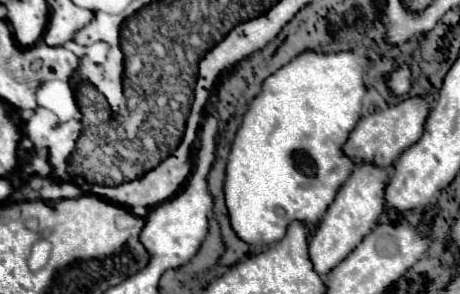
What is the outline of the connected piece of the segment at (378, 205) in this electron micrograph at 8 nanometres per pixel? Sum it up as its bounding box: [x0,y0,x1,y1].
[310,162,388,274]

